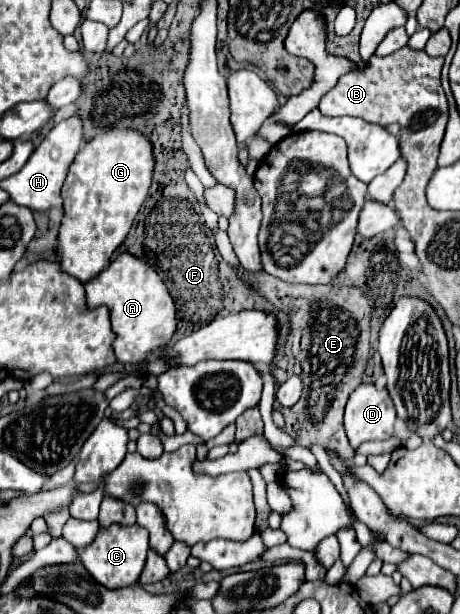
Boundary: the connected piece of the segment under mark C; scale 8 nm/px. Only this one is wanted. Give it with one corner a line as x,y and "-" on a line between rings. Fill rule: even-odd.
113,524
113,528
99,528
95,540
79,550
79,558
87,572
107,588
123,588
133,586
139,580
139,574
145,566
149,550
149,532
139,524
131,524
129,528
121,528
121,524

